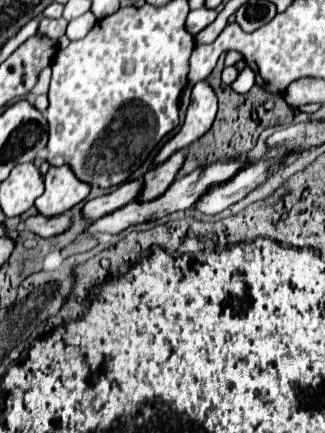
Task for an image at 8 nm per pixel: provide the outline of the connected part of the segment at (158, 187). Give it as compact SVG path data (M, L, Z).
M178 150L166 162L148 170L146 176L144 176L146 188L142 190L142 196L138 196L138 200L154 200L154 198L162 196L166 192L166 188L174 182L174 178L176 178L178 170L182 168L184 160L186 160L186 150Z

